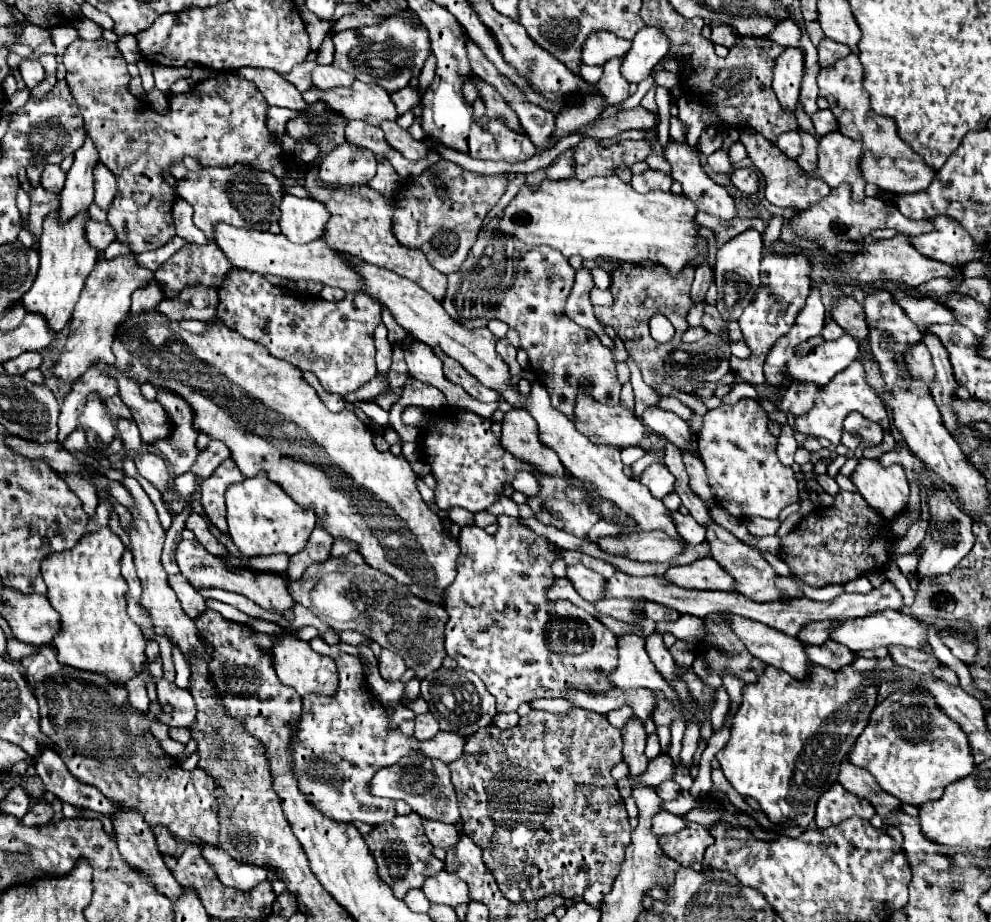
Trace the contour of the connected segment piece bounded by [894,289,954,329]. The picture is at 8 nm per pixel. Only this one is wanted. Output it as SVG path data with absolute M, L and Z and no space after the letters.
M894 289L894 299L904 307L904 313L912 317L912 321L918 325L918 329L924 329L934 323L952 323L954 315L944 305L932 301L932 299L910 299L902 297L900 289Z

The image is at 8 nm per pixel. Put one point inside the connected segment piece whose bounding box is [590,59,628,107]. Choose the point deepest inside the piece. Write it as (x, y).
(612, 87)

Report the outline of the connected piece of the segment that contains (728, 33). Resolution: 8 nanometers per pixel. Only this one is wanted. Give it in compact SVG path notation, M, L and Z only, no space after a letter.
M718 25L718 27L712 27L712 43L716 43L716 45L724 45L724 47L732 47L734 43L736 43L736 35L732 33L732 27L728 27L728 25Z

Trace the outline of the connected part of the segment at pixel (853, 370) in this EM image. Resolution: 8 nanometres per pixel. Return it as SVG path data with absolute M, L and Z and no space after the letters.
M854 361L844 373L838 373L828 385L824 385L814 399L814 407L796 417L796 431L804 433L804 435L814 435L814 437L824 437L828 439L832 445L840 445L840 437L842 437L842 421L848 417L848 413L860 413L864 419L876 423L882 427L882 431L890 431L890 417L886 413L884 403L876 397L876 393L872 393L872 389L868 389L866 381L864 381L864 373L862 373L862 365L858 361Z

